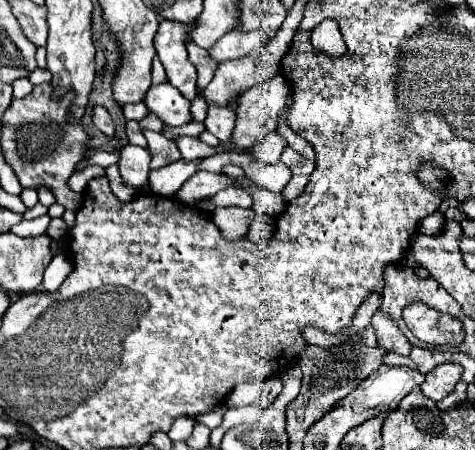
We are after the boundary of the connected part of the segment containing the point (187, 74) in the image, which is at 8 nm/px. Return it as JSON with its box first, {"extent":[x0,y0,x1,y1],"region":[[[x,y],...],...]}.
{"extent":[155,19,197,101],"region":[[[163,19],[155,35],[155,49],[167,71],[167,81],[175,85],[185,99],[193,101],[197,97],[197,73],[189,63],[185,49],[185,37],[189,35],[189,29],[193,29],[193,25],[181,25],[177,21]]]}

